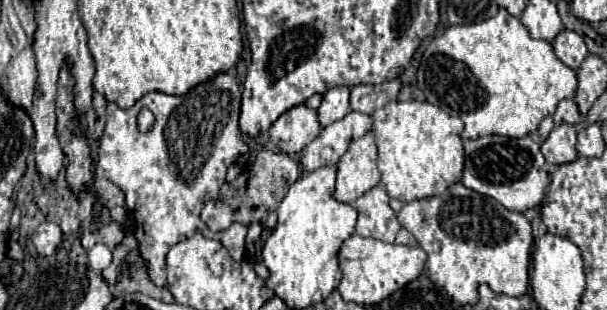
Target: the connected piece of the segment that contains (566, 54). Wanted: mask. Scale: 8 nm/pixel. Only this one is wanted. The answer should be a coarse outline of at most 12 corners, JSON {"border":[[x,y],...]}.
{"border":[[562,30],[552,42],[558,60],[578,70],[588,56],[582,36]]}

